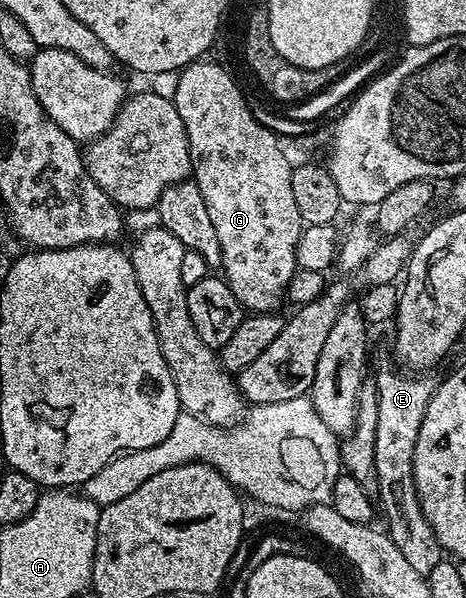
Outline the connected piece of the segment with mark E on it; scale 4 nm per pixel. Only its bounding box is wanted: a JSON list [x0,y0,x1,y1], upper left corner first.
[374,370,446,577]

